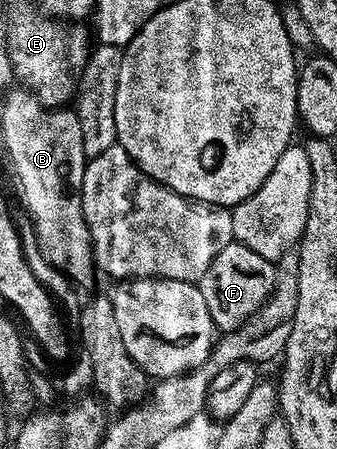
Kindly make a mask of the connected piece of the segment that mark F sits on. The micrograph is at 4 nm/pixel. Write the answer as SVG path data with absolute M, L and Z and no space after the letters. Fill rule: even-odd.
M236 242L223 246L223 250L215 254L215 262L207 266L207 274L203 274L199 282L203 302L207 302L207 310L211 310L215 326L222 333L227 333L251 318L251 314L259 311L273 295L276 273L276 263L263 258L263 254L255 254L255 250Z

